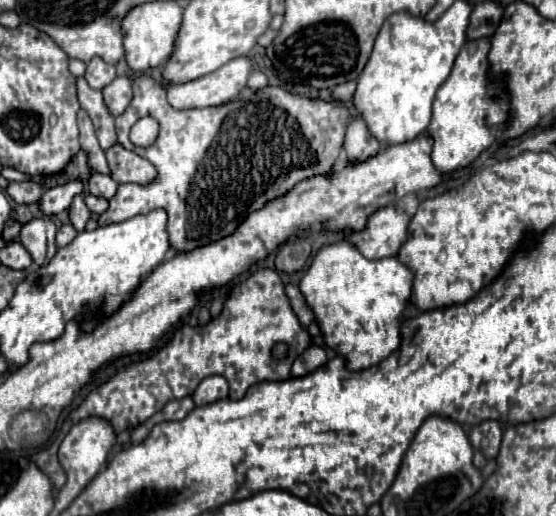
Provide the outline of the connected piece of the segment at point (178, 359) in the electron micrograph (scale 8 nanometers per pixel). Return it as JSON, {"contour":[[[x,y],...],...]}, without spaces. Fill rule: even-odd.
{"contour":[[[260,268],[228,292],[222,314],[216,320],[210,320],[204,328],[190,328],[188,324],[180,326],[170,342],[162,346],[156,354],[124,366],[114,378],[92,390],[88,398],[70,412],[70,418],[62,424],[54,444],[34,454],[32,460],[52,478],[54,490],[58,490],[66,482],[66,472],[58,462],[58,446],[70,426],[74,426],[82,418],[102,416],[114,426],[116,432],[122,432],[128,428],[128,424],[138,426],[146,422],[168,400],[192,396],[198,384],[214,374],[228,380],[230,398],[238,400],[252,384],[258,384],[262,380],[288,380],[292,362],[308,346],[310,334],[294,314],[284,292],[284,282],[276,274],[276,270]],[[278,342],[284,342],[288,346],[288,354],[284,358],[272,356],[272,346]]]}

